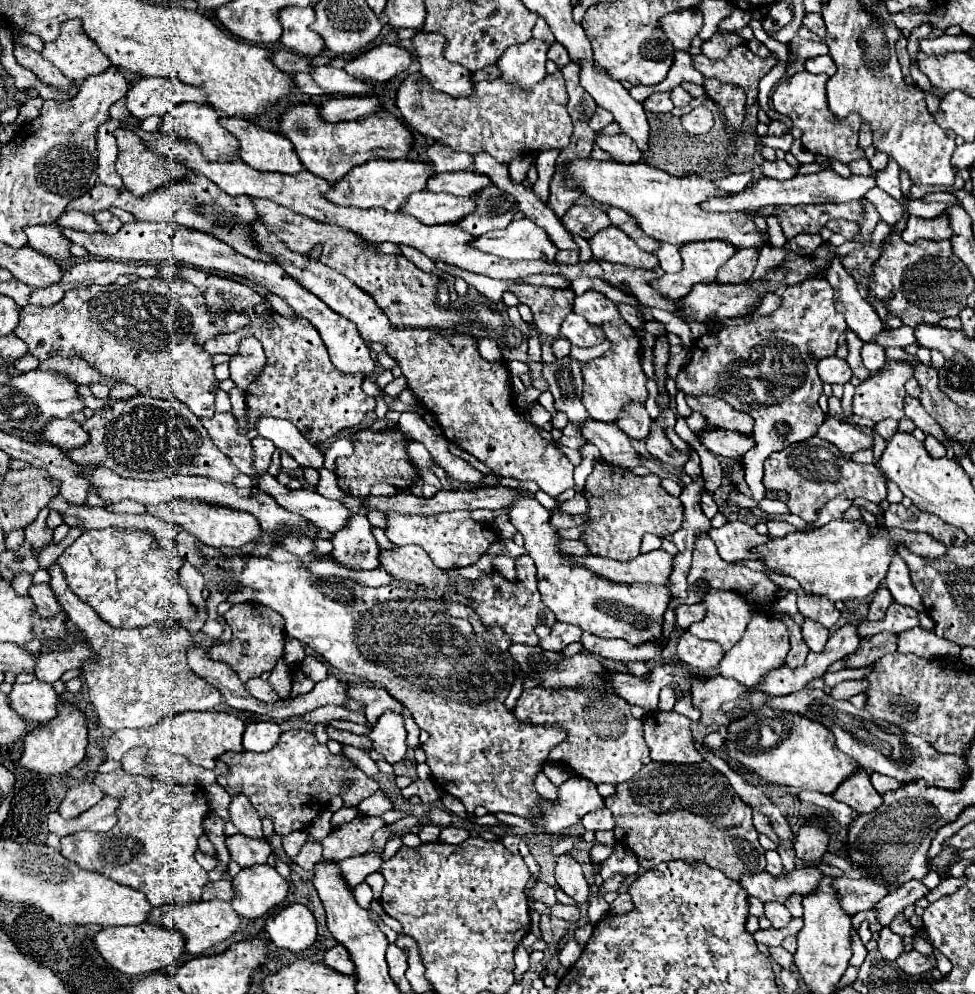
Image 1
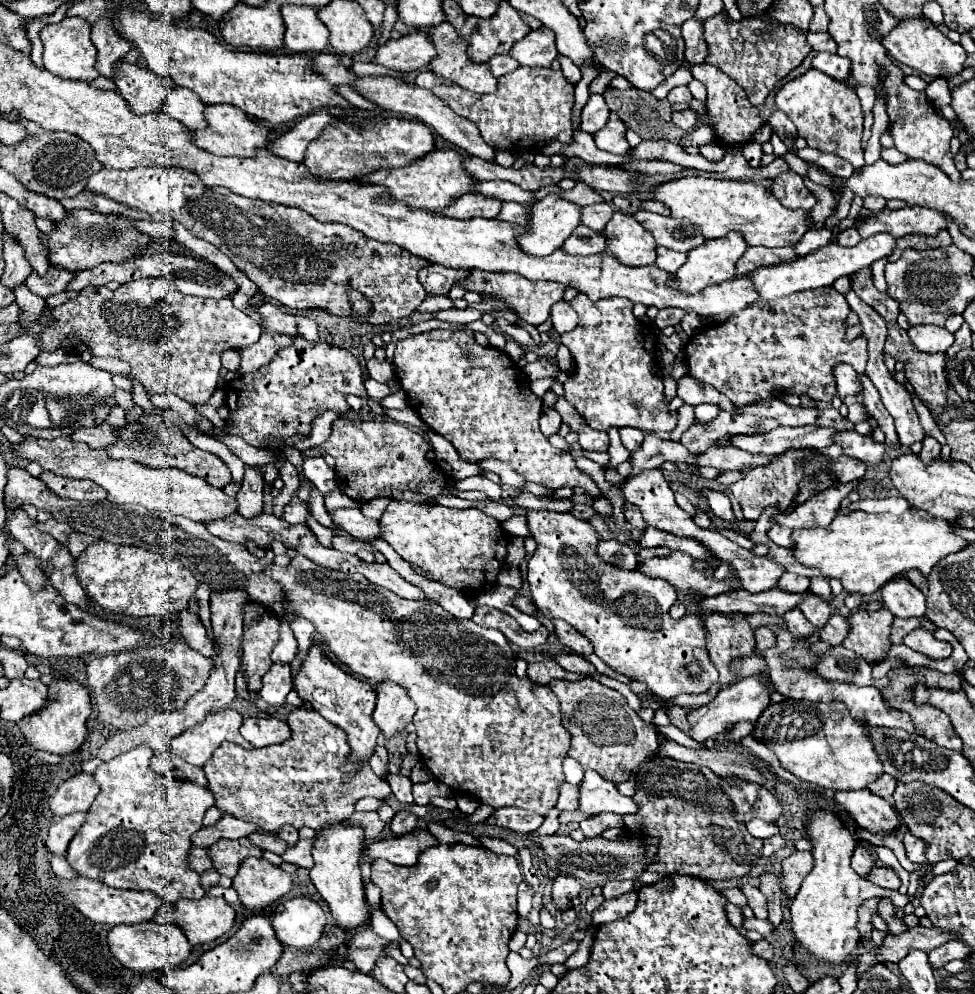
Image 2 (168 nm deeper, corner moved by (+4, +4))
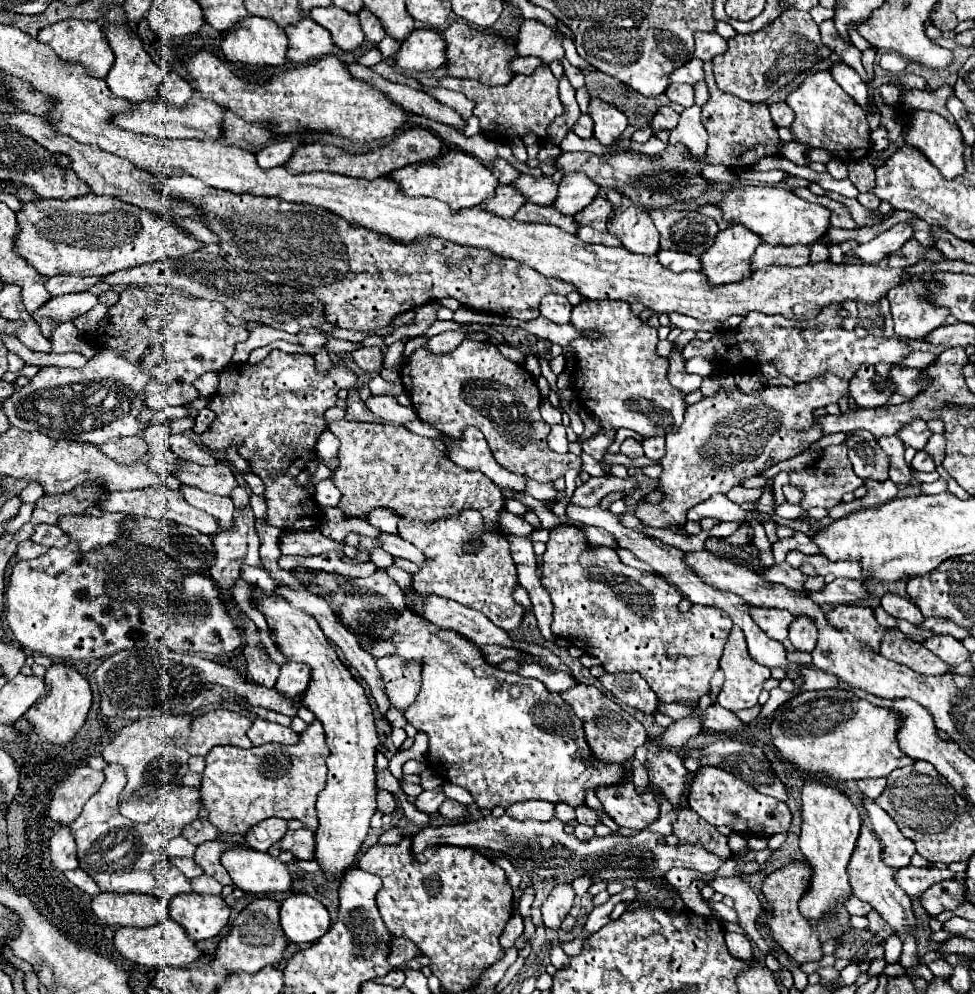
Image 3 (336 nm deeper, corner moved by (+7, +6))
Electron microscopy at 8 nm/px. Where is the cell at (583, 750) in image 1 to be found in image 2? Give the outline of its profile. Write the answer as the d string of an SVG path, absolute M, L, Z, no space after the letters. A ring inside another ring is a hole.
M592 678L582 680L550 680L548 688L560 700L560 714L564 728L572 734L568 756L578 760L584 770L596 770L602 778L612 782L626 782L658 748L656 728L638 718L628 706L626 698Z

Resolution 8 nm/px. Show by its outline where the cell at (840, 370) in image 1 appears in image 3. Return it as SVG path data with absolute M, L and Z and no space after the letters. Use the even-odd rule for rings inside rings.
M861 366L849 382L849 392L859 408L879 408L895 394L895 386L889 378L879 376L873 366Z

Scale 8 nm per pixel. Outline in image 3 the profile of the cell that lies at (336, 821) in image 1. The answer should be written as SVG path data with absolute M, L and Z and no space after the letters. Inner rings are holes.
M377 790L377 808L383 814L391 814L395 810L395 798L385 790Z

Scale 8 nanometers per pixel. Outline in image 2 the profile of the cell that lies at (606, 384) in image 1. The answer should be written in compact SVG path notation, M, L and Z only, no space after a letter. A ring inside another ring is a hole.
M582 292L570 302L580 316L576 330L562 336L574 358L574 370L564 382L564 396L574 404L596 430L612 426L634 426L640 430L674 430L676 416L670 416L664 402L664 384L656 354L656 334L634 314L632 302L624 298L590 300Z

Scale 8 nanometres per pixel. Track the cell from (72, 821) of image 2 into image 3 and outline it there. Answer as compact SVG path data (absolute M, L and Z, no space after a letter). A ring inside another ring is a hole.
M63 826L59 832L53 834L49 850L51 850L51 860L59 870L75 870L75 868L79 868L75 840L69 834L67 826Z

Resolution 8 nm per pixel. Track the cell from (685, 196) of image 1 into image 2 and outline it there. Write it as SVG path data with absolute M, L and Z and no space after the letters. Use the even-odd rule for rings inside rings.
M690 176L690 178L658 184L652 190L652 196L654 200L662 202L670 210L672 218L688 220L692 226L696 226L706 240L720 238L736 230L744 234L744 240L748 246L776 248L776 246L790 246L798 242L802 234L808 230L808 226L804 224L804 220L808 218L808 212L784 208L762 184Z

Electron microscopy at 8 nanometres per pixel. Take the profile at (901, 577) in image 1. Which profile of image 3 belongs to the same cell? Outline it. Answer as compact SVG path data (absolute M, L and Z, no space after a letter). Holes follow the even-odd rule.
M885 594L881 598L881 606L885 608L887 614L891 614L893 618L899 620L907 620L911 624L921 624L925 618L921 614L921 610L909 600L909 598L901 598L897 594Z

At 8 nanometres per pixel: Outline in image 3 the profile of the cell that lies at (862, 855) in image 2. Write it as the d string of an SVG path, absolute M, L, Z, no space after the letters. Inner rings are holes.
M865 824L861 826L859 838L857 838L857 846L855 852L851 856L849 862L849 878L851 878L851 888L853 894L865 902L871 902L873 908L893 926L895 934L903 938L903 954L901 954L901 966L903 968L915 968L917 962L917 942L915 942L915 916L913 916L913 908L911 908L911 896L907 896L895 882L895 870L885 866L881 860L881 842L877 840L877 836L873 834L871 828L867 828Z

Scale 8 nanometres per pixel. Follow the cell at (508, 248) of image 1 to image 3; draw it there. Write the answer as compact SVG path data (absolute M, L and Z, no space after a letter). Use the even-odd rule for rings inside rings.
M569 172L559 182L559 196L555 200L555 208L567 216L575 216L581 208L589 206L593 198L599 194L599 186L583 172Z

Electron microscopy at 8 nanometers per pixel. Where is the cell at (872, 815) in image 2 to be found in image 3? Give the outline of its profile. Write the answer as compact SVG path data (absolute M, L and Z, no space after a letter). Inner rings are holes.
M865 798L863 806L871 818L873 832L877 834L877 838L883 844L883 862L891 868L909 866L911 856L915 854L915 844L899 832L893 818L889 818L889 814L883 808L879 808L873 800Z

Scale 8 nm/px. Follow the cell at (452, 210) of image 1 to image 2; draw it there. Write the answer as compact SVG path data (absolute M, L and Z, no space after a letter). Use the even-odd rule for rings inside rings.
M464 194L460 198L456 198L450 206L446 206L444 210L436 212L442 216L450 216L450 218L494 218L496 212L500 212L500 200L496 198L486 198L480 194Z

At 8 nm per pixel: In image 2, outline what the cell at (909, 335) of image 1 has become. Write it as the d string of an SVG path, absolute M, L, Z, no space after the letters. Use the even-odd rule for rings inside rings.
M910 326L908 336L920 352L946 352L954 342L954 336L938 326Z

